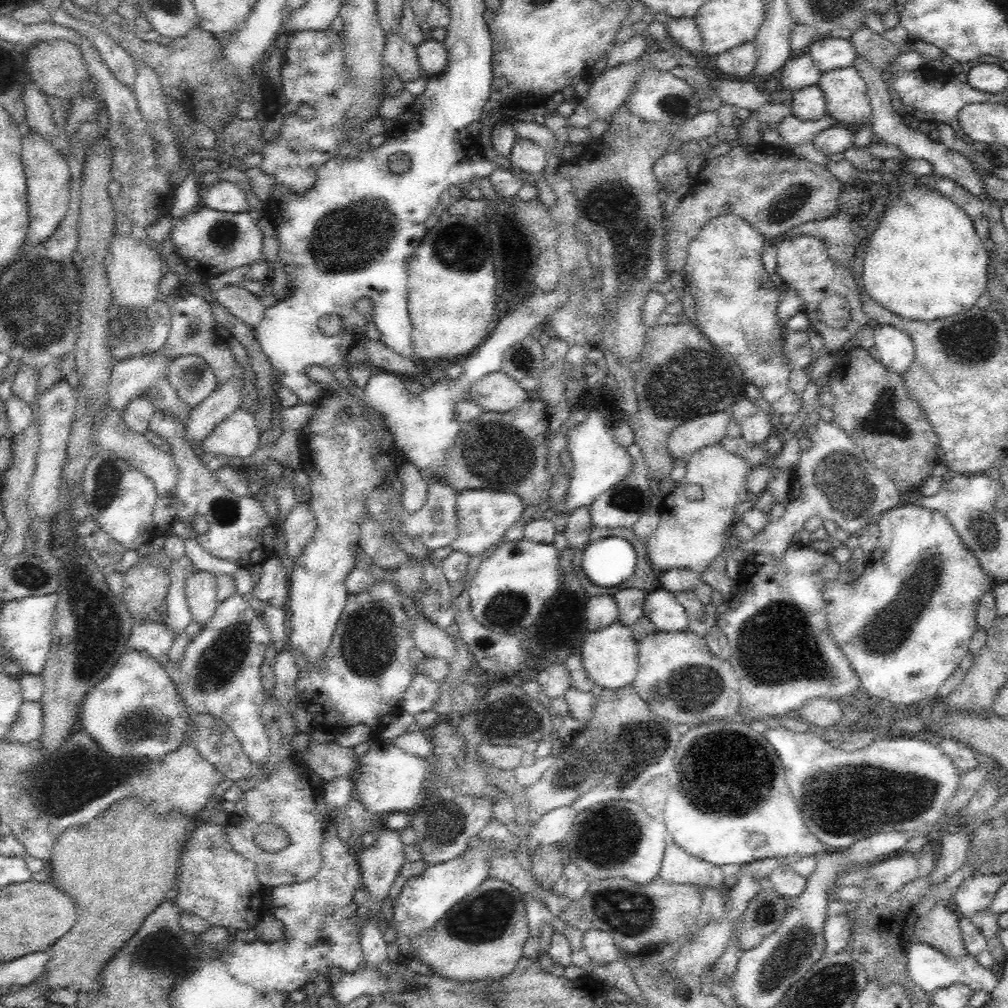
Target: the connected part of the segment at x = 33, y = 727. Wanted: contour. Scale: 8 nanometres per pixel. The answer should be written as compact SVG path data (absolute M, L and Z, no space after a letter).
M23 701L18 714L2 738L4 743L35 744L42 732L42 707L39 702Z

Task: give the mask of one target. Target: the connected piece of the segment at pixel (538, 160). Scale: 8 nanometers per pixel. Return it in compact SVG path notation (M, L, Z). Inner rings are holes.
M517 138L509 156L511 164L528 174L540 177L547 164L547 152L535 142Z

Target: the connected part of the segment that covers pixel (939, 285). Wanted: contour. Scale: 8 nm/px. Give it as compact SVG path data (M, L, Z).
M919 183L889 201L880 219L871 228L864 251L862 289L877 304L900 318L932 322L967 312L978 303L989 284L991 252L984 249L972 219L953 200L942 196L931 184Z

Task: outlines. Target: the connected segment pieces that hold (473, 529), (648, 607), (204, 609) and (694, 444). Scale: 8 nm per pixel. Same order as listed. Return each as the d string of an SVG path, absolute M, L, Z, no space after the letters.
M489 488L462 491L456 498L458 534L450 548L470 557L489 553L502 542L503 534L518 520L524 508L518 496L509 492L494 492Z
M656 587L647 593L643 611L658 632L673 633L687 629L688 615L674 593Z
M194 571L185 580L185 595L192 622L202 626L217 611L216 575L208 571Z
M730 409L698 416L679 424L670 434L666 443L674 460L687 460L701 448L719 443L726 437L726 426L732 420Z

